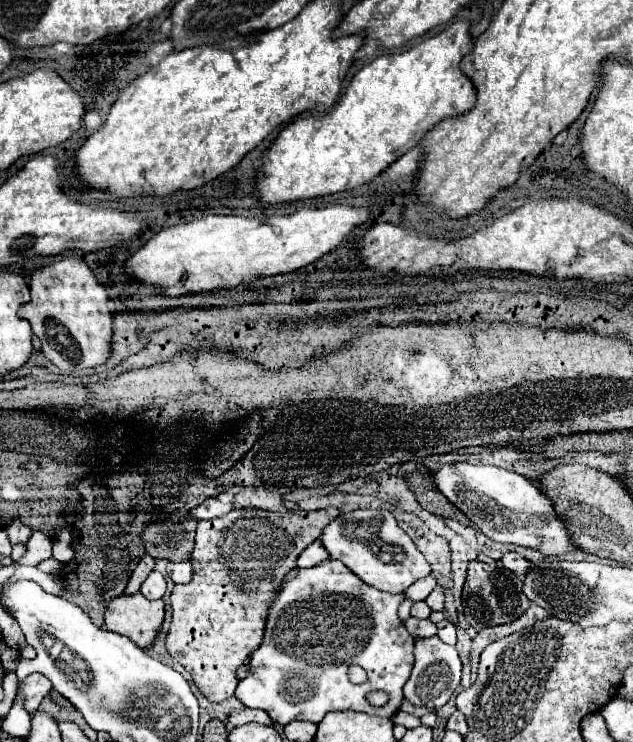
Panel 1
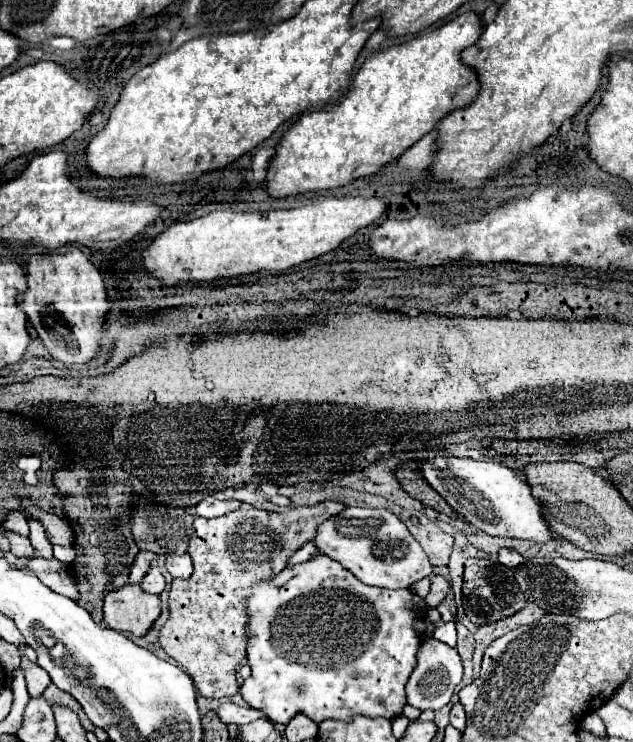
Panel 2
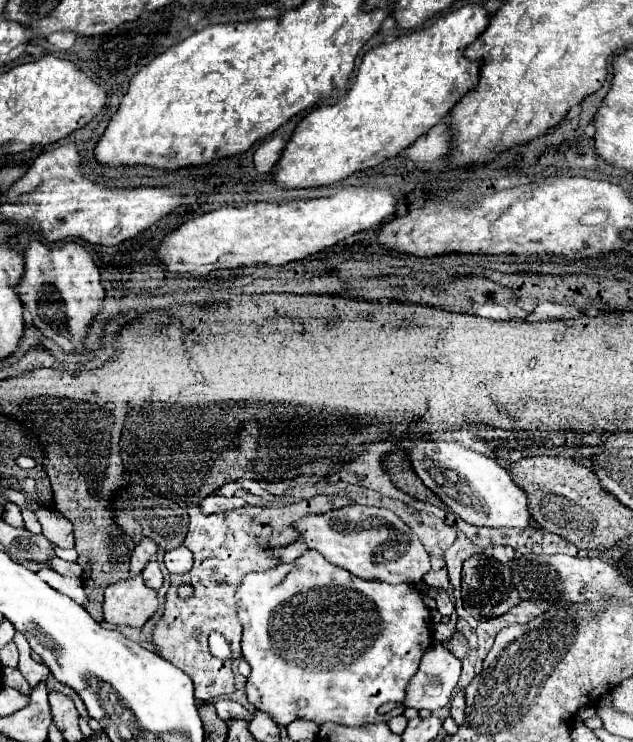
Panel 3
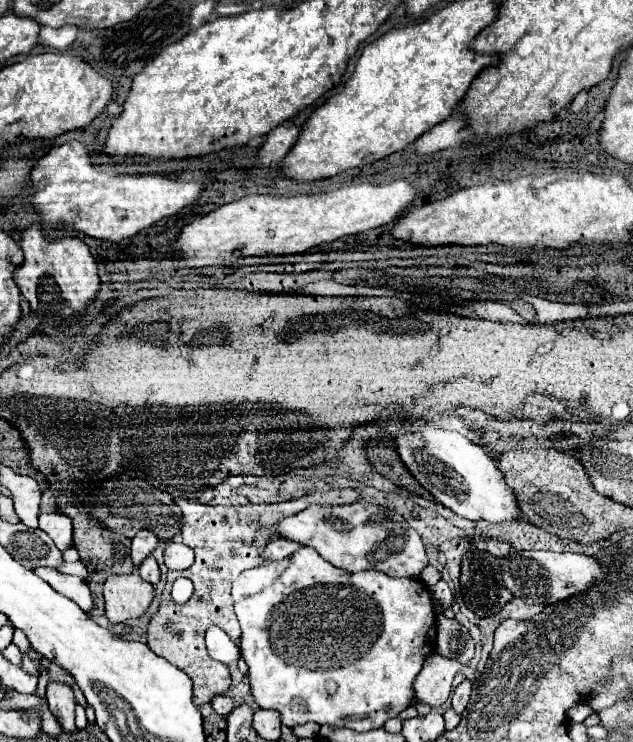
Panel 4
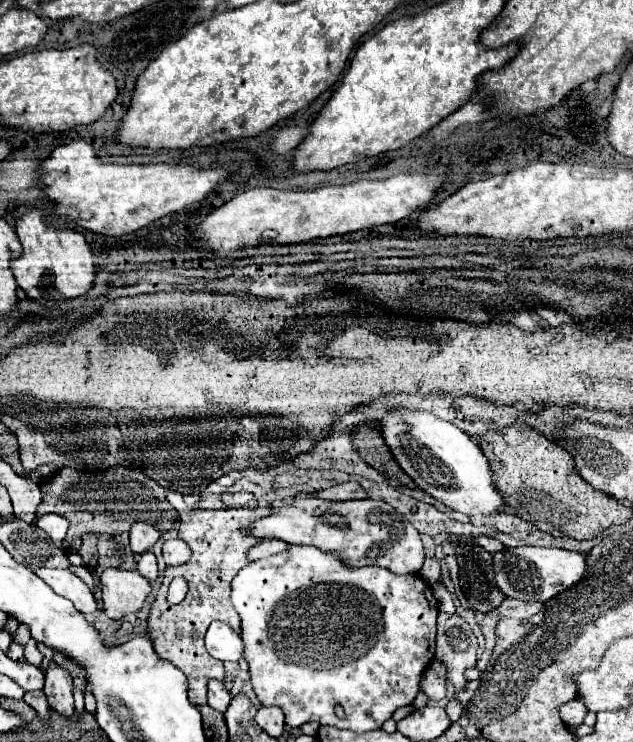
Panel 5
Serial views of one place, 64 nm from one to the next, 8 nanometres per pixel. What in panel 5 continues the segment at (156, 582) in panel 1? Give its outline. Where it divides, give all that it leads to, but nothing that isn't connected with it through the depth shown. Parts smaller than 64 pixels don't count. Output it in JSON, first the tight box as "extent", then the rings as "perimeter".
{"extent":[138,550,158,584],"perimeter":[[[152,550],[140,554],[140,560],[138,560],[138,572],[140,572],[144,578],[148,578],[150,584],[156,580],[158,568],[156,568],[156,556],[154,556]]]}

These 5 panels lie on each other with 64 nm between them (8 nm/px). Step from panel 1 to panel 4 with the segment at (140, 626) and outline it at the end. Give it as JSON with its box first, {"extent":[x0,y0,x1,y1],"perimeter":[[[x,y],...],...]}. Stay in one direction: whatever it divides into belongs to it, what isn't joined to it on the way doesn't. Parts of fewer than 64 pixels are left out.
{"extent":[104,572,154,624],"perimeter":[[[136,572],[132,574],[110,574],[104,582],[106,618],[114,624],[138,618],[150,606],[154,598],[154,586],[142,580]]]}

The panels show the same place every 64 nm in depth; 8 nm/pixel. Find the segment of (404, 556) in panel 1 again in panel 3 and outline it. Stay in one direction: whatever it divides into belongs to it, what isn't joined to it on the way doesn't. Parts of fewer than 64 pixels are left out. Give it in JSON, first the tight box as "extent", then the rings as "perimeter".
{"extent":[292,506,430,584],"perimeter":[[[344,506],[326,514],[312,514],[304,516],[304,520],[298,520],[292,524],[296,532],[300,532],[300,540],[308,544],[308,548],[320,552],[328,562],[360,576],[360,578],[374,578],[374,580],[386,580],[386,582],[412,582],[418,584],[422,576],[430,570],[430,558],[424,550],[418,536],[412,532],[410,526],[406,526],[392,510],[386,508],[372,508],[372,506]]]}

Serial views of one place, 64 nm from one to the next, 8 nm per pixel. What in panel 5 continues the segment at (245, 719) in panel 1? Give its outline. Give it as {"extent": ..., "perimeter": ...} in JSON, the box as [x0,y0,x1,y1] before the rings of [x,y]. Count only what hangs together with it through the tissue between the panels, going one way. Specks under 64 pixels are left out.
{"extent":[208,680,232,712],"perimeter":[[[210,680],[208,682],[208,704],[212,708],[216,708],[218,712],[224,712],[228,708],[230,700],[232,700],[232,696],[220,680]]]}

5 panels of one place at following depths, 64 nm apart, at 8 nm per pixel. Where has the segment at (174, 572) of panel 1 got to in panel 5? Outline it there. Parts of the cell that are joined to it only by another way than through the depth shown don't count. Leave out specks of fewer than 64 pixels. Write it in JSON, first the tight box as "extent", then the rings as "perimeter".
{"extent":[162,538,190,566],"perimeter":[[[172,538],[172,540],[164,542],[162,554],[164,554],[164,562],[168,566],[176,566],[176,564],[184,564],[190,558],[190,548],[184,540]]]}

